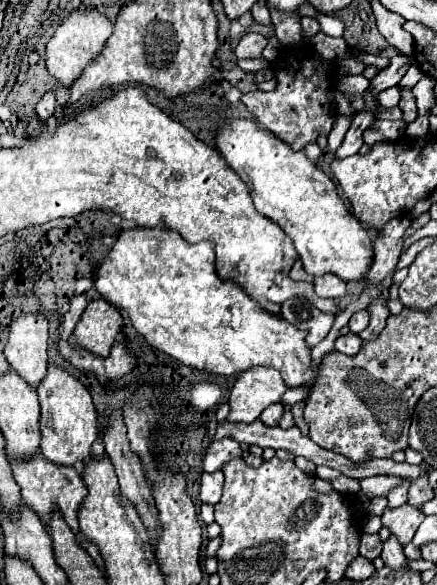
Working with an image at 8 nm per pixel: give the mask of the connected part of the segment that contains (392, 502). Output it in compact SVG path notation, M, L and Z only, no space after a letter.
M405 481L401 487L395 487L395 489L391 489L389 491L389 495L387 495L387 499L389 499L389 507L393 509L393 507L401 507L403 503L407 503L407 489L409 489L409 481Z

